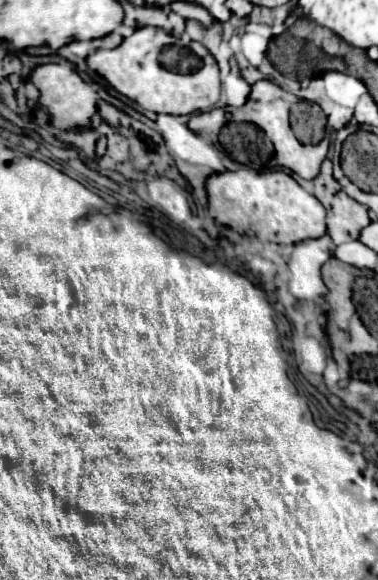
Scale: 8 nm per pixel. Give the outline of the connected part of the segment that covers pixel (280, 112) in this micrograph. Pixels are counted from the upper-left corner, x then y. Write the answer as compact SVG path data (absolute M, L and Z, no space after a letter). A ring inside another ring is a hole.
M257 81L253 87L251 87L251 93L249 93L249 99L245 105L241 107L221 107L221 109L213 109L209 113L197 113L191 117L189 121L189 129L193 133L199 133L199 135L207 135L211 139L212 143L218 148L222 149L218 136L221 127L229 121L247 121L247 123L255 123L259 129L265 131L265 135L271 139L274 147L274 155L271 162L271 167L283 167L291 169L293 173L297 173L299 177L303 179L315 179L317 177L317 171L321 169L321 163L327 155L327 145L329 145L329 139L325 137L319 145L303 145L297 141L297 137L293 135L291 131L291 125L289 125L289 107L299 101L295 95L283 91L279 85L271 83L271 81Z

